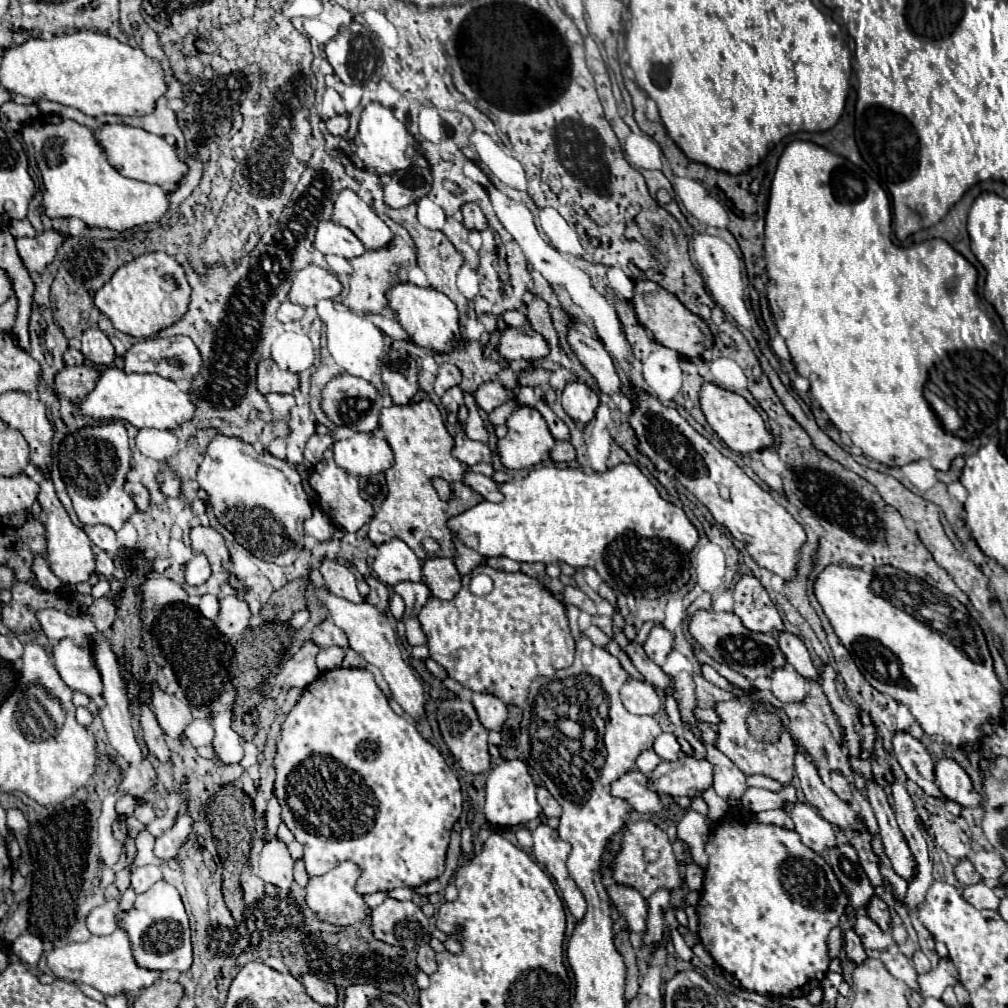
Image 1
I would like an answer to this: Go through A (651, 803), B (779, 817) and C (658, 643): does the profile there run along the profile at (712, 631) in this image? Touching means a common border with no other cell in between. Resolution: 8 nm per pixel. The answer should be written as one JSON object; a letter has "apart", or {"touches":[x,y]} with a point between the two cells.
{"A":"apart","B":"apart","C":"apart"}

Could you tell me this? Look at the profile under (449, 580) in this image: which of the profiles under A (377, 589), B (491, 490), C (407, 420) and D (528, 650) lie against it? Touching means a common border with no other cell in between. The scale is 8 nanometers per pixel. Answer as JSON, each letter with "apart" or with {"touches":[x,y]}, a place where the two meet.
{"A":"apart","B":"apart","C":{"touches":[438,556]},"D":{"touches":[448,599]}}

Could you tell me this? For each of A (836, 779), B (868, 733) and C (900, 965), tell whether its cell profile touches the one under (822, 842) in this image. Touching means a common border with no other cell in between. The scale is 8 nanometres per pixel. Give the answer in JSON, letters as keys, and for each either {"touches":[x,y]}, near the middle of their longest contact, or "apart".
{"A":"apart","B":"apart","C":"apart"}

